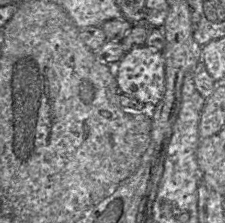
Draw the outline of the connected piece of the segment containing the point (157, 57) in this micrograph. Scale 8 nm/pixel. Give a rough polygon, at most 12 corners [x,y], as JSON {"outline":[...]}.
{"outline":[[163,52],[125,53],[115,67],[118,88],[156,107],[165,93]]}

